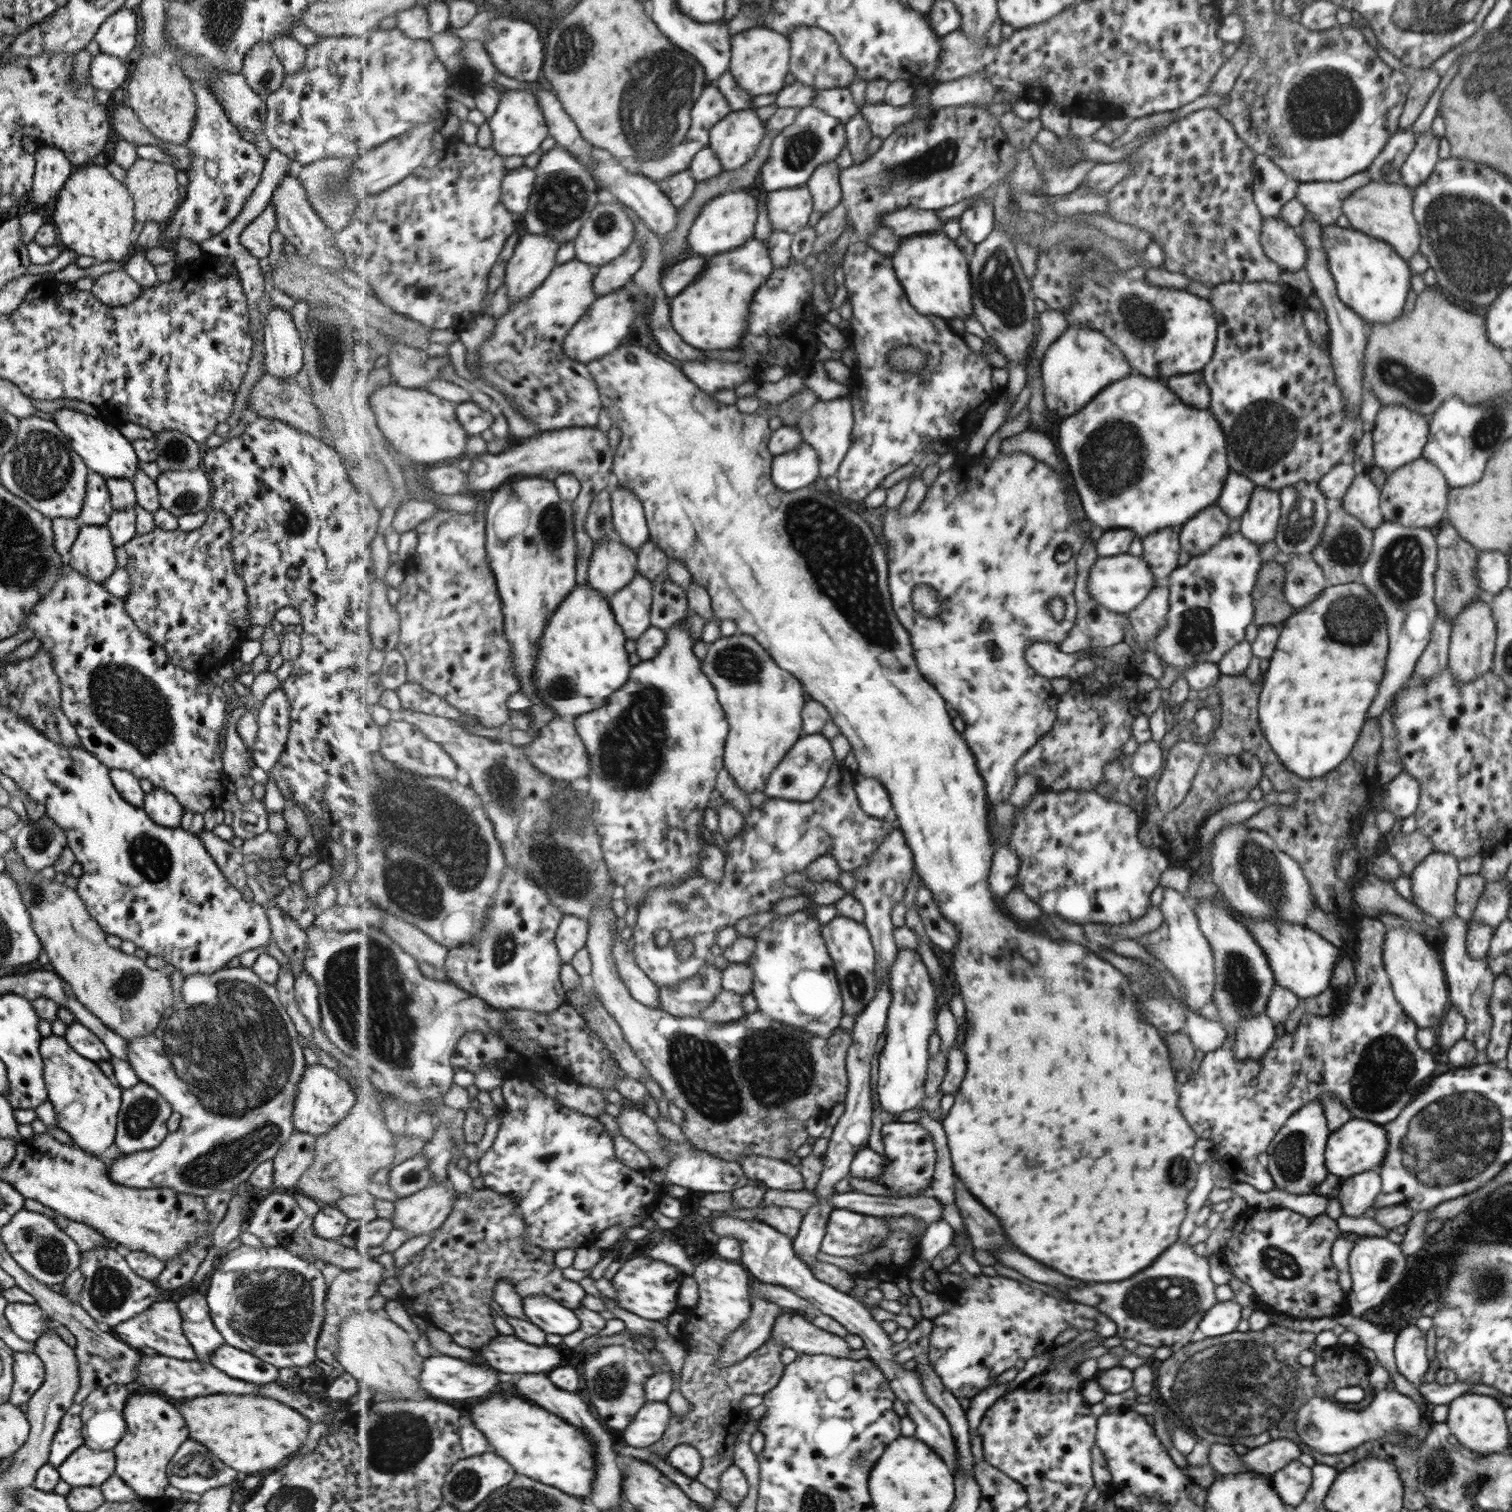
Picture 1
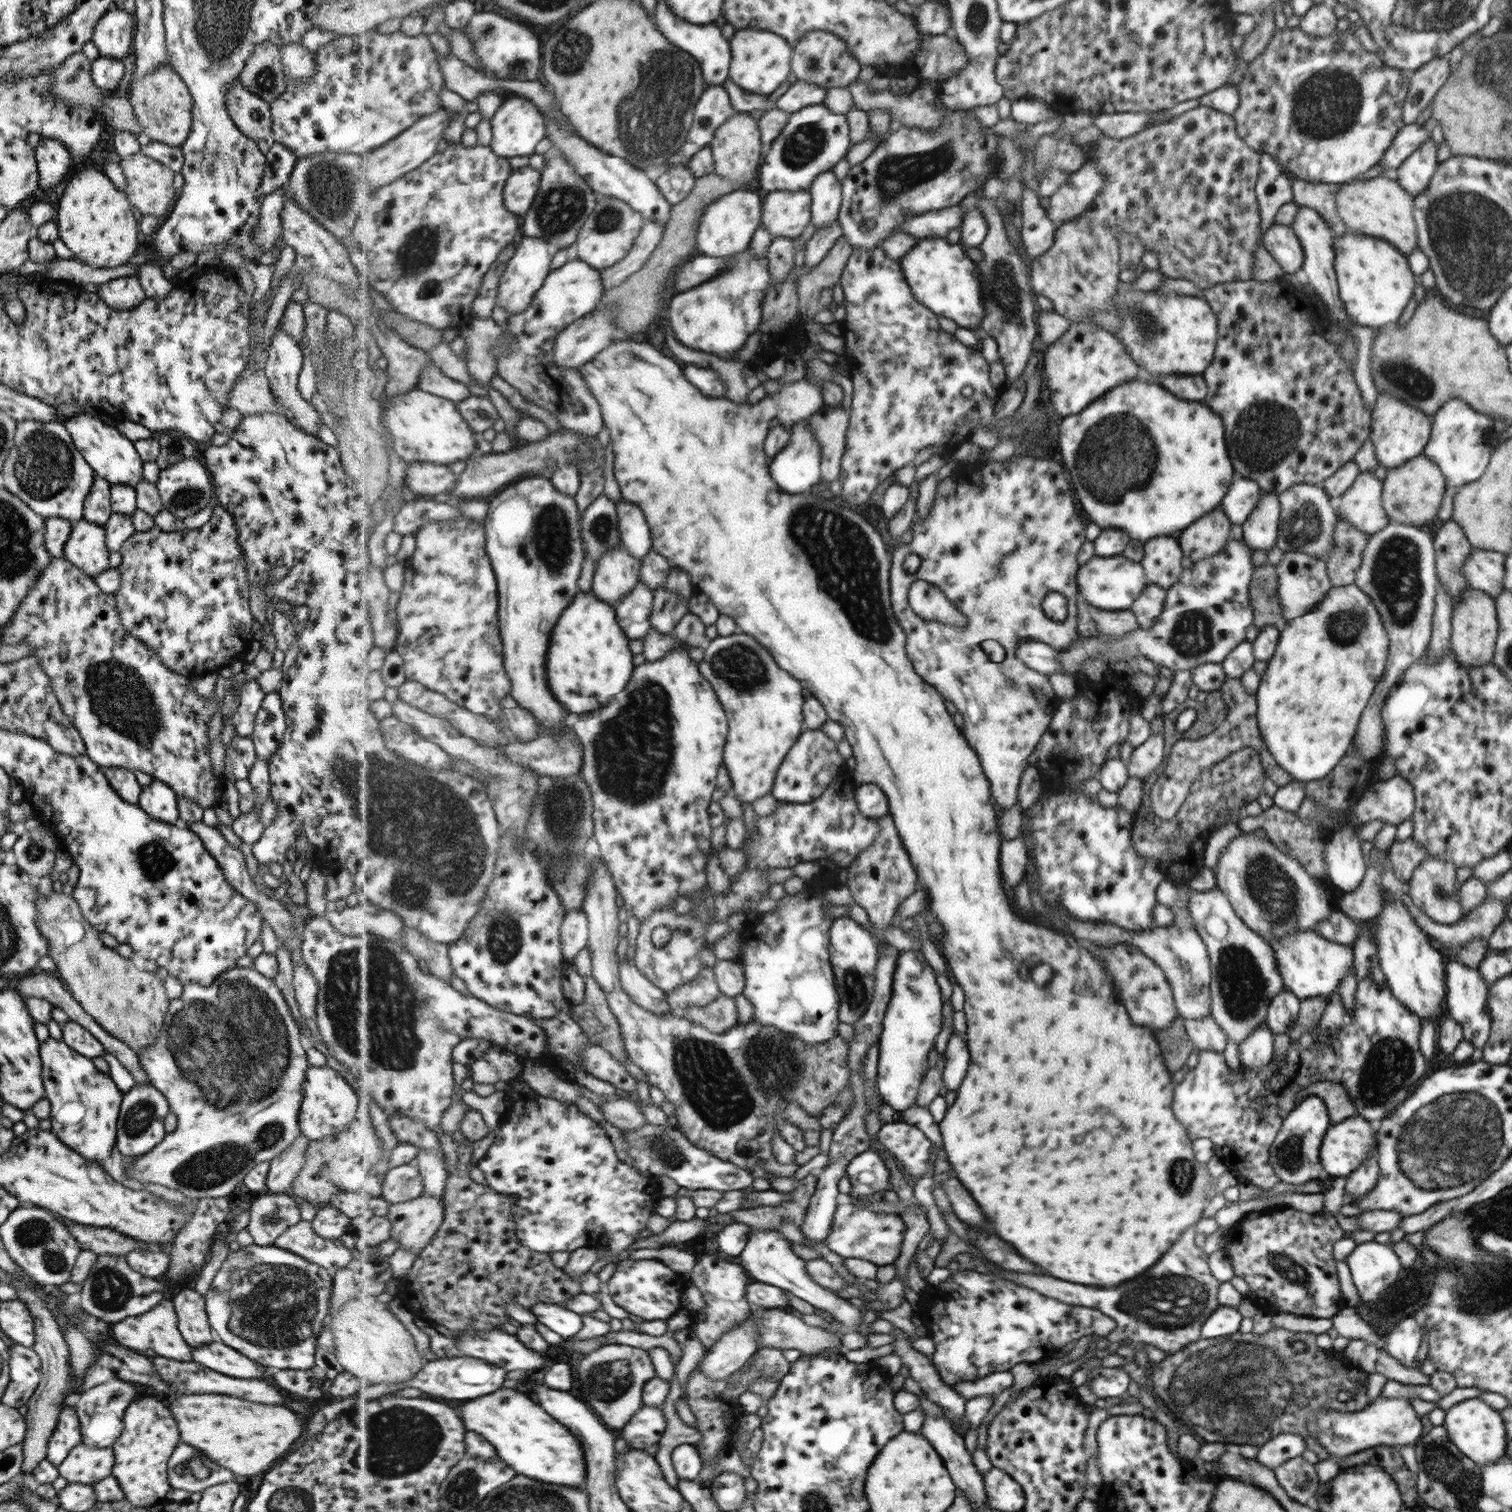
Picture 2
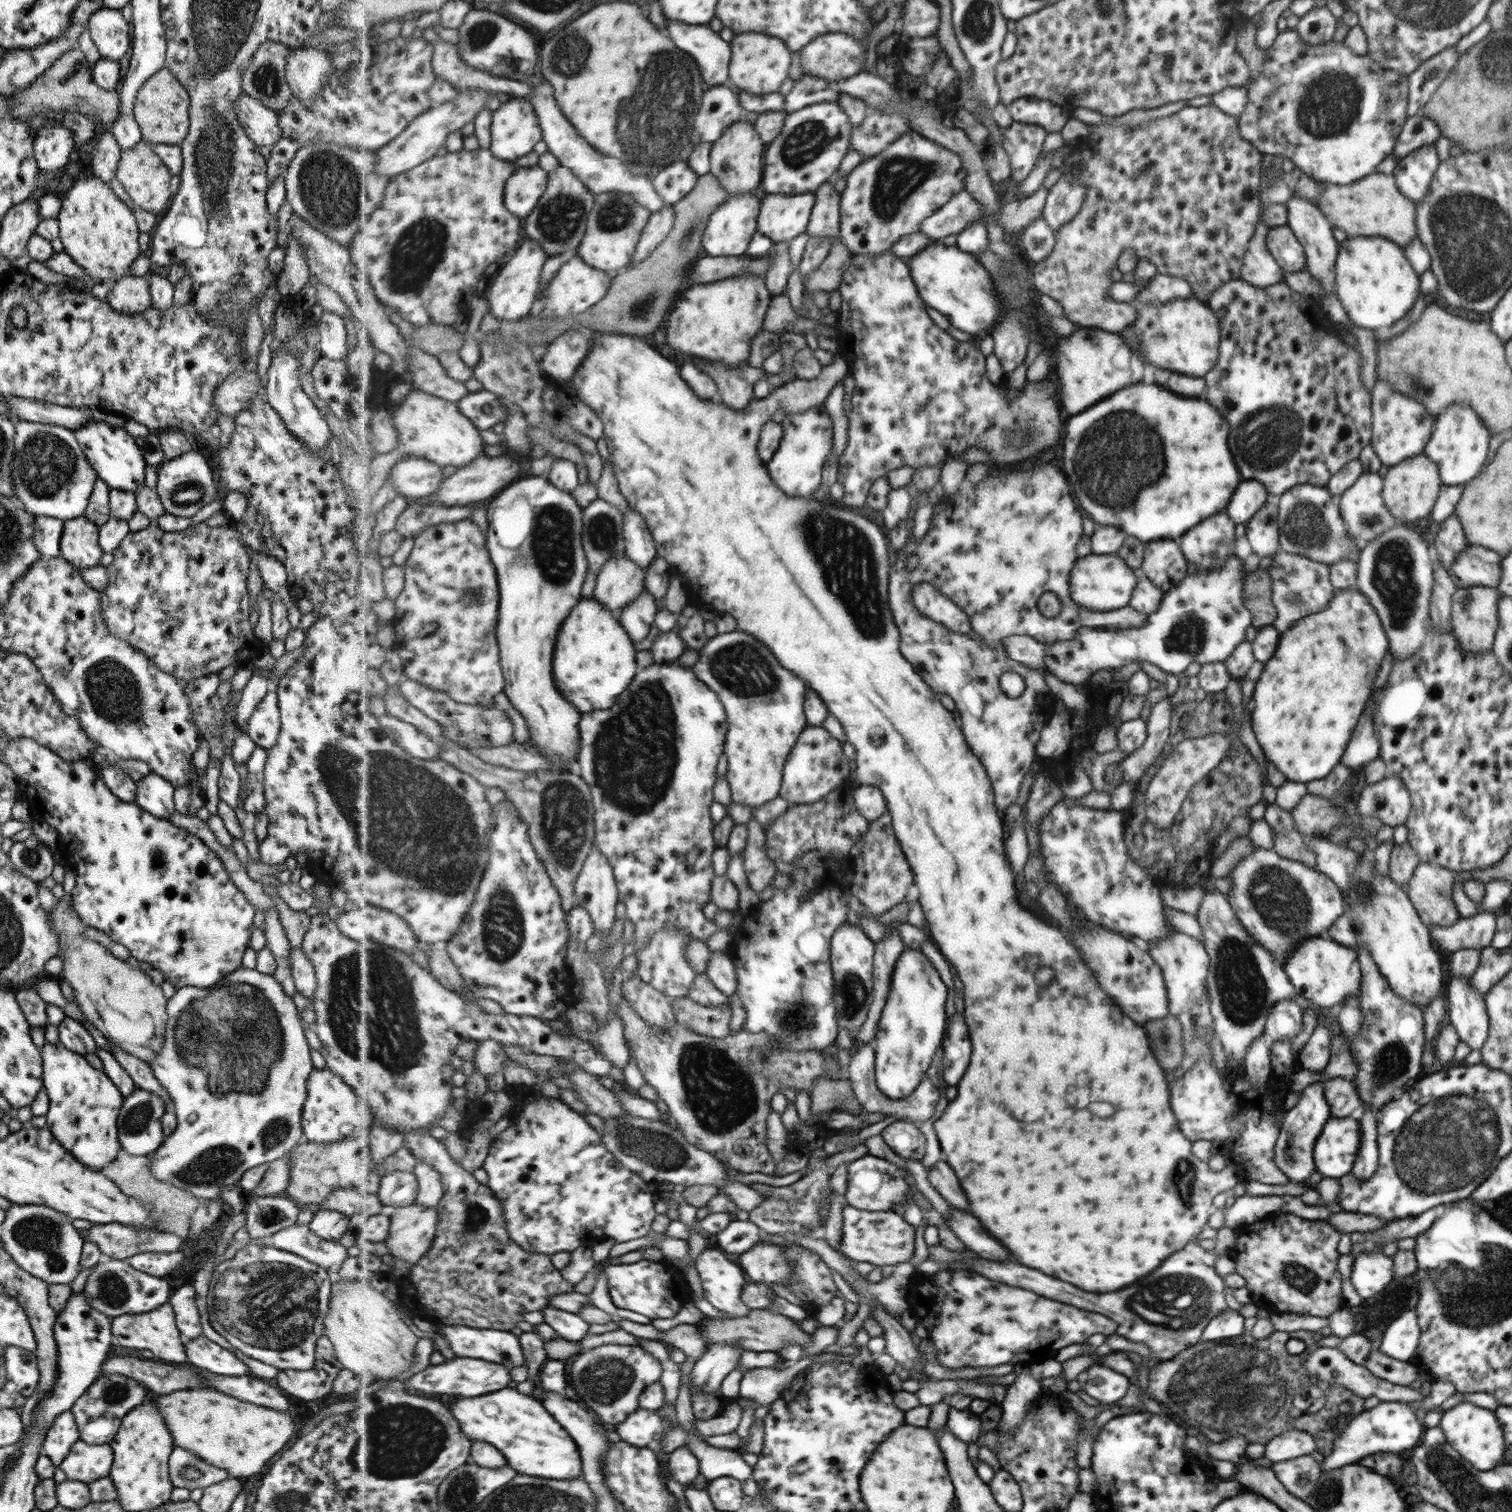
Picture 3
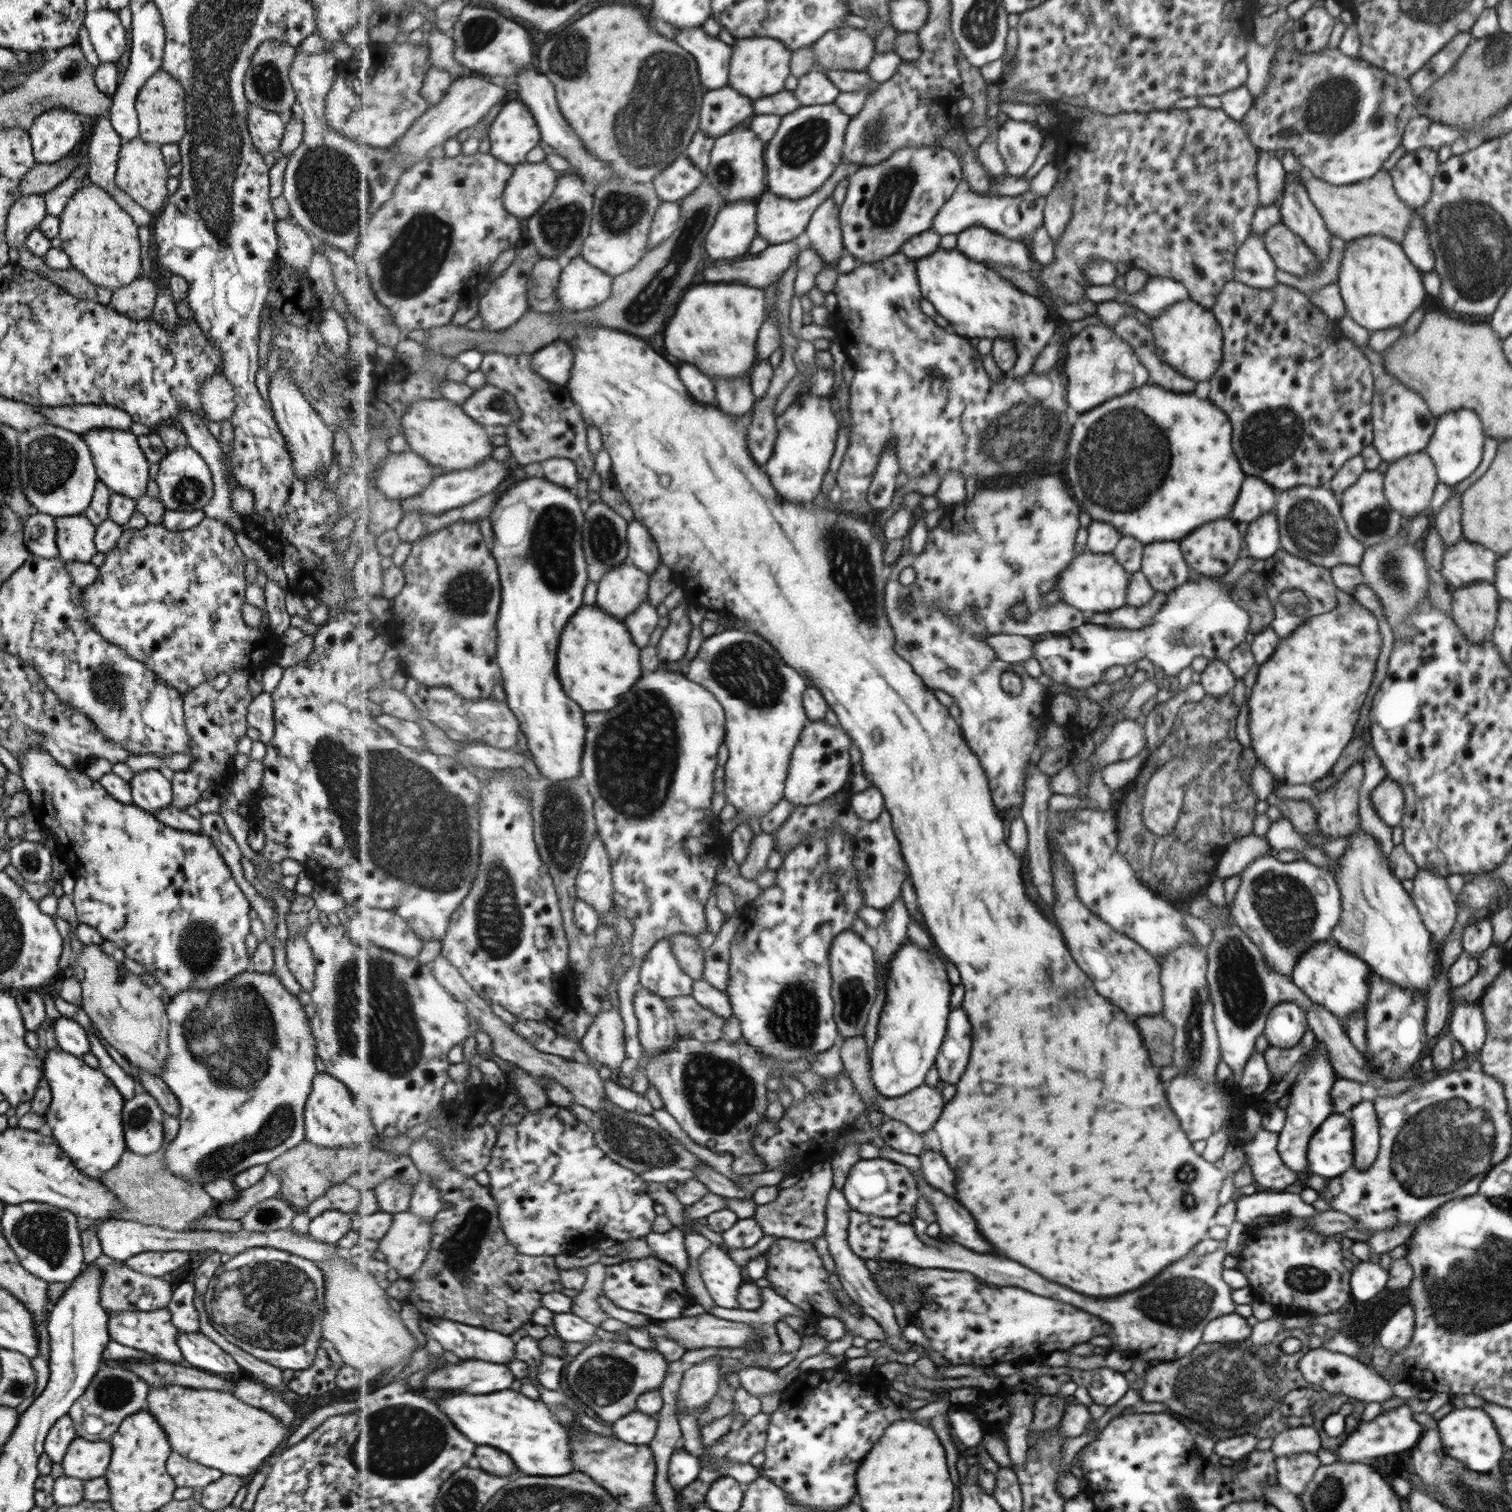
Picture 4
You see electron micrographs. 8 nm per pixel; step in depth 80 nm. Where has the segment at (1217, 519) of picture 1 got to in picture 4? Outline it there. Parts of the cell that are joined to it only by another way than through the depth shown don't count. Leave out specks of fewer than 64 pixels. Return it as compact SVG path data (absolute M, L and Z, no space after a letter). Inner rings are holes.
M1218 518L1194 529L1179 540L1179 546L1191 570L1205 577L1218 577L1234 566L1239 542L1233 520Z

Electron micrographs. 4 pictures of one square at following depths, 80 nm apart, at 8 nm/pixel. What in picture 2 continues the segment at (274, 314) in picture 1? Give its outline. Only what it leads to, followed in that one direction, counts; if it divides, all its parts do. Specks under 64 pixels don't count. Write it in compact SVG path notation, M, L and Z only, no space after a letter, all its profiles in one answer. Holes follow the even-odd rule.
M278 324L267 347L267 360L265 362L263 374L268 380L267 385L269 385L271 395L275 395L276 402L283 407L283 411L287 411L285 412L286 420L293 425L293 427L299 428L299 431L317 437L317 427L319 427L317 412L315 412L314 406L301 398L296 386L302 360L303 354L301 354L298 342L293 340L280 327L280 324Z

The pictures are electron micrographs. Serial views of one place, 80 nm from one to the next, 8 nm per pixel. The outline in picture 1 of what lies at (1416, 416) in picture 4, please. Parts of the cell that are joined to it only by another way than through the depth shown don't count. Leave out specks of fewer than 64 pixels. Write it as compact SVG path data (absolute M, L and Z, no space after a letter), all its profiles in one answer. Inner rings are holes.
M1380 406L1370 432L1374 465L1381 468L1385 474L1393 473L1421 456L1429 439L1429 421L1428 417L1407 410L1405 406Z

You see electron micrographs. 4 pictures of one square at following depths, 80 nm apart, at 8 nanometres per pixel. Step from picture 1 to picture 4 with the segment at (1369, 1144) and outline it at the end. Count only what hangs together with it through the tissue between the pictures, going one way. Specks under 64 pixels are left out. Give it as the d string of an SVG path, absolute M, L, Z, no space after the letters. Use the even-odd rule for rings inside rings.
M1335 1114L1325 1118L1313 1136L1309 1138L1306 1146L1307 1172L1326 1179L1338 1177L1353 1164L1353 1124L1347 1115Z

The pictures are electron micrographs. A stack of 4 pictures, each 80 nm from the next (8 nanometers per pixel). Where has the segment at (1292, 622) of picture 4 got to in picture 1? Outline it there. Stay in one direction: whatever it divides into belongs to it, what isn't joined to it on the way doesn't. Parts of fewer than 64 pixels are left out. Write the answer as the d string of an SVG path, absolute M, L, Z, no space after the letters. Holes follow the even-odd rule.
M1295 554L1289 555L1282 565L1284 570L1284 599L1293 612L1307 606L1328 585L1321 567L1311 558L1301 560Z

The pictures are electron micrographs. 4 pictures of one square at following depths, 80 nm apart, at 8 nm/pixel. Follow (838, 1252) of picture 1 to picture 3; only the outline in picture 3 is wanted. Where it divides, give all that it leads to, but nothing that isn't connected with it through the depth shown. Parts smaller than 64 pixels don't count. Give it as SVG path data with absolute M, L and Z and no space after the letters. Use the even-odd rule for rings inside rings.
M847 1205L843 1211L844 1229L841 1252L849 1259L871 1265L910 1263L915 1258L915 1227L894 1211L859 1210Z

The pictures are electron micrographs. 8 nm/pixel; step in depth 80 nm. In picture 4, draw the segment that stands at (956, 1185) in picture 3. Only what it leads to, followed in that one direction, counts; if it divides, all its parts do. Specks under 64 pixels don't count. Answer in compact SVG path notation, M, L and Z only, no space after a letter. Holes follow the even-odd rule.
M923 1149L919 1156L921 1170L927 1182L936 1189L945 1191L952 1197L957 1194L955 1190L955 1174L947 1162L944 1154Z

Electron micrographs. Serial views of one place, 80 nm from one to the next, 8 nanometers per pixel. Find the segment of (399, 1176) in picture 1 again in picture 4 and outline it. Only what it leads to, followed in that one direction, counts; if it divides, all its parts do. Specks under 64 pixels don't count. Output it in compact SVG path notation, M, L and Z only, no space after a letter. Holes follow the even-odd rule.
M395 1176L382 1182L372 1191L372 1196L378 1201L383 1212L394 1215L410 1210L414 1186L410 1180Z

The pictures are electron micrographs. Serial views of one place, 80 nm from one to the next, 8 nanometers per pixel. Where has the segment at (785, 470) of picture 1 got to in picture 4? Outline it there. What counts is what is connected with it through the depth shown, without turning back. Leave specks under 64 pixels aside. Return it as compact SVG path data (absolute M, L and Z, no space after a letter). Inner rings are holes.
M801 396L776 418L779 436L775 450L764 466L771 483L785 501L811 504L819 501L823 482L835 454L839 434L839 416L833 412L830 397Z

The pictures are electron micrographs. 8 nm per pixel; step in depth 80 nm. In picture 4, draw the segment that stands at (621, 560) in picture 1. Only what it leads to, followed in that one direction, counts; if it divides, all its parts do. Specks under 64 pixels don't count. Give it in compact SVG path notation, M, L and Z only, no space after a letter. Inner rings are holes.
M624 562L610 570L598 582L596 605L620 620L625 620L650 600L651 575L635 566Z

